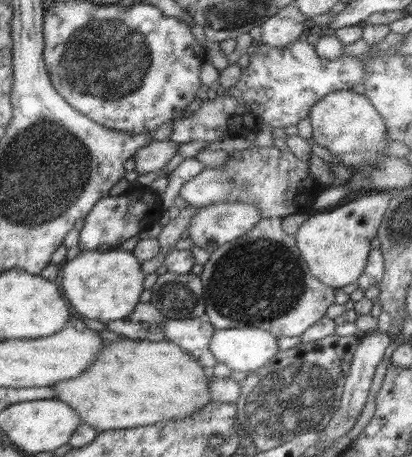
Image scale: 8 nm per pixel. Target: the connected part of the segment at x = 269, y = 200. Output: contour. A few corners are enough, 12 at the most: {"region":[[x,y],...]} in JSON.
{"region":[[254,146],[184,184],[187,204],[314,211],[322,188],[290,149]]}

